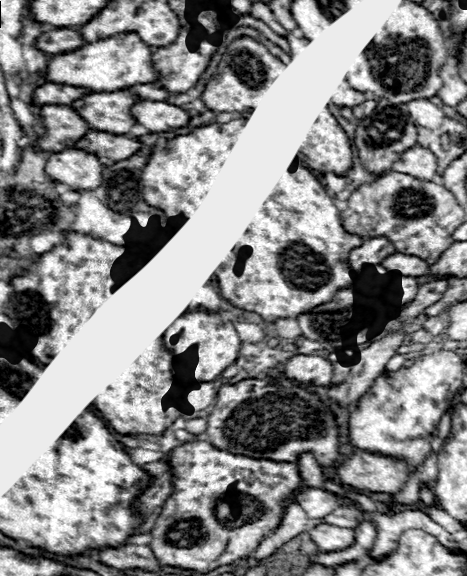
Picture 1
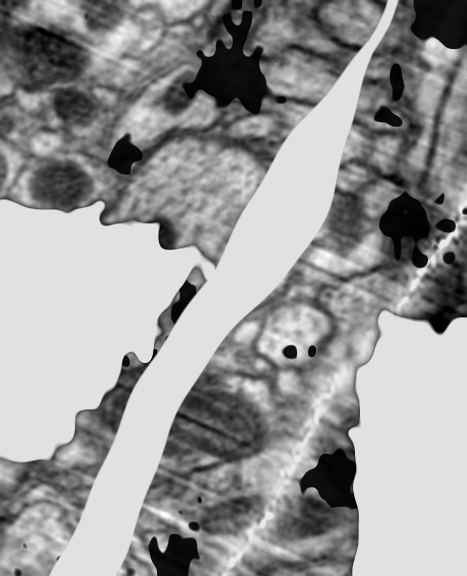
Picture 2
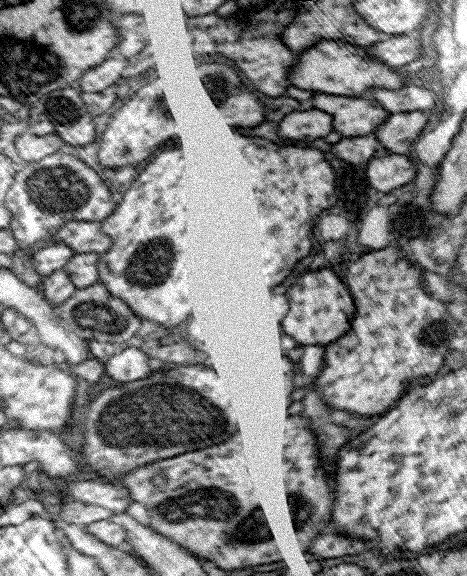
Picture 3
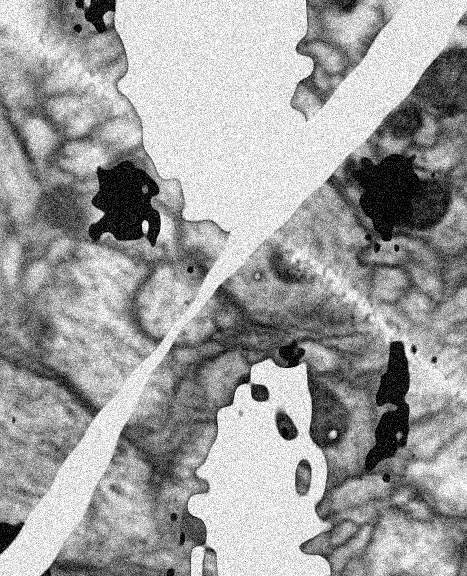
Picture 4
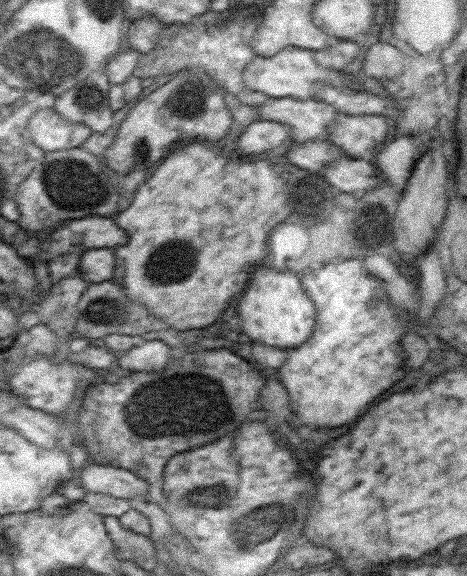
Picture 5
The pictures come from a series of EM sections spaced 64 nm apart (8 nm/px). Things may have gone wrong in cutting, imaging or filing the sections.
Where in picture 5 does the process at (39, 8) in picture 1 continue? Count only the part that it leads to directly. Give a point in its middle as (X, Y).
(345, 13)

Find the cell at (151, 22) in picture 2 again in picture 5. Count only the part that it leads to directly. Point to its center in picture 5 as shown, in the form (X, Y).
(142, 36)

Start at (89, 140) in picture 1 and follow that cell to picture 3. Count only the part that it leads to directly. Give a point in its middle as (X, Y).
(354, 151)

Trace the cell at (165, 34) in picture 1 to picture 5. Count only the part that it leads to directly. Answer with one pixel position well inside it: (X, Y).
(287, 23)

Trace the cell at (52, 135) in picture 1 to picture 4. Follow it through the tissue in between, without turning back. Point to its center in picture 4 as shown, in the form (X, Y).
(75, 116)

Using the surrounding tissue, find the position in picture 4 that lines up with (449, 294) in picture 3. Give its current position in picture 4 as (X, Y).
(19, 284)

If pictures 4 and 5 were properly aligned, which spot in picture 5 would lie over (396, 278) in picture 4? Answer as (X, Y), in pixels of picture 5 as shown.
(93, 260)

